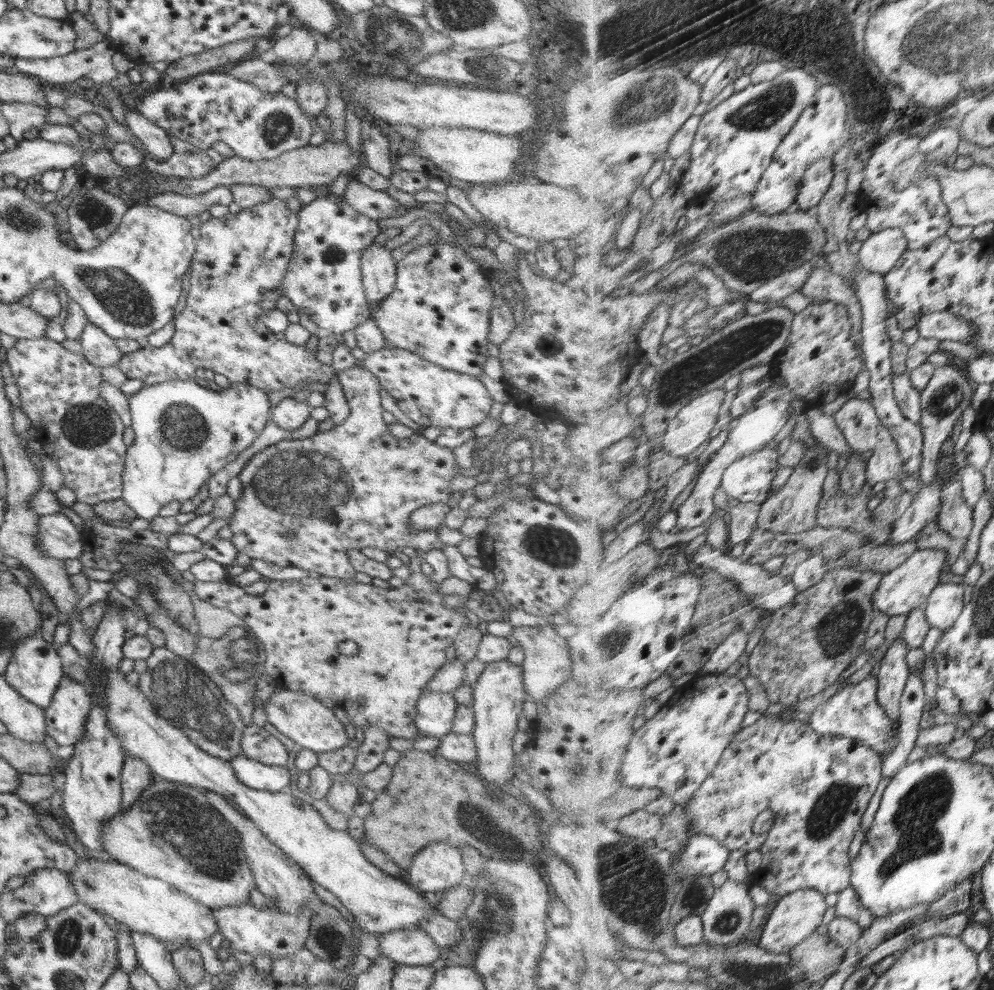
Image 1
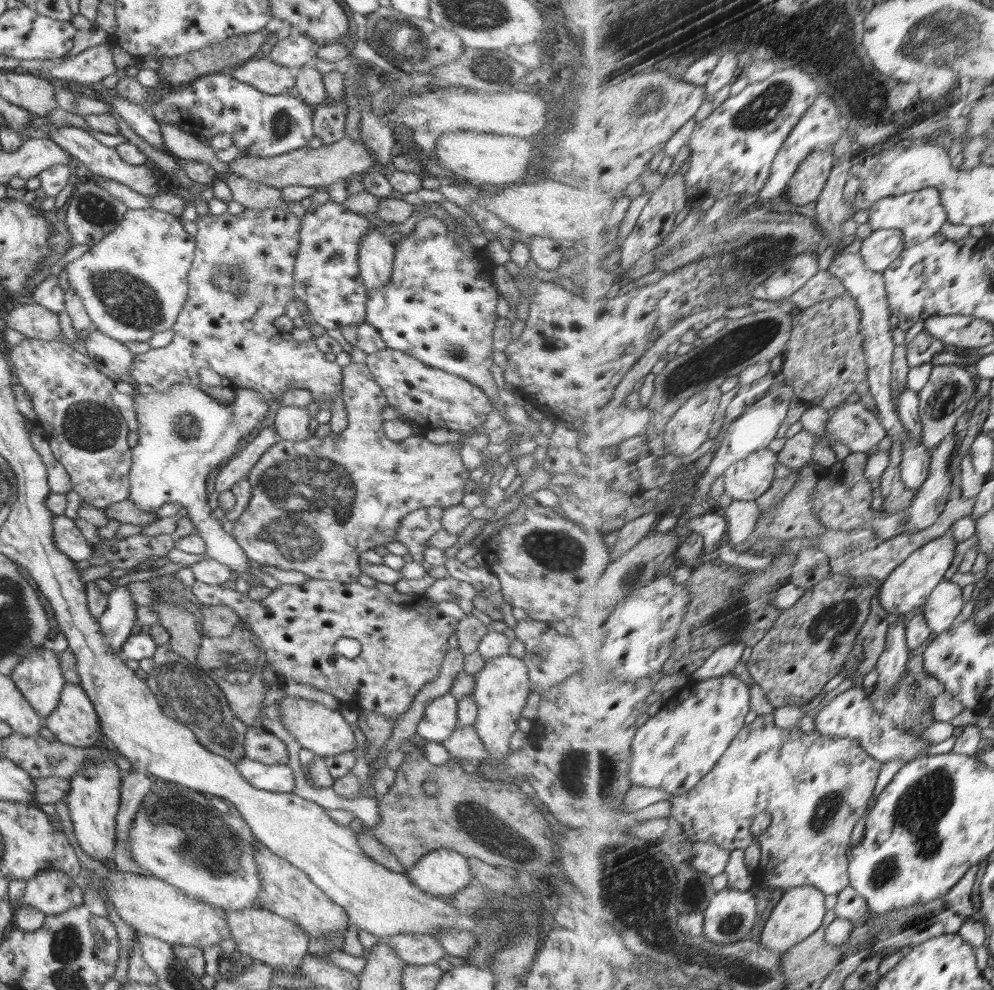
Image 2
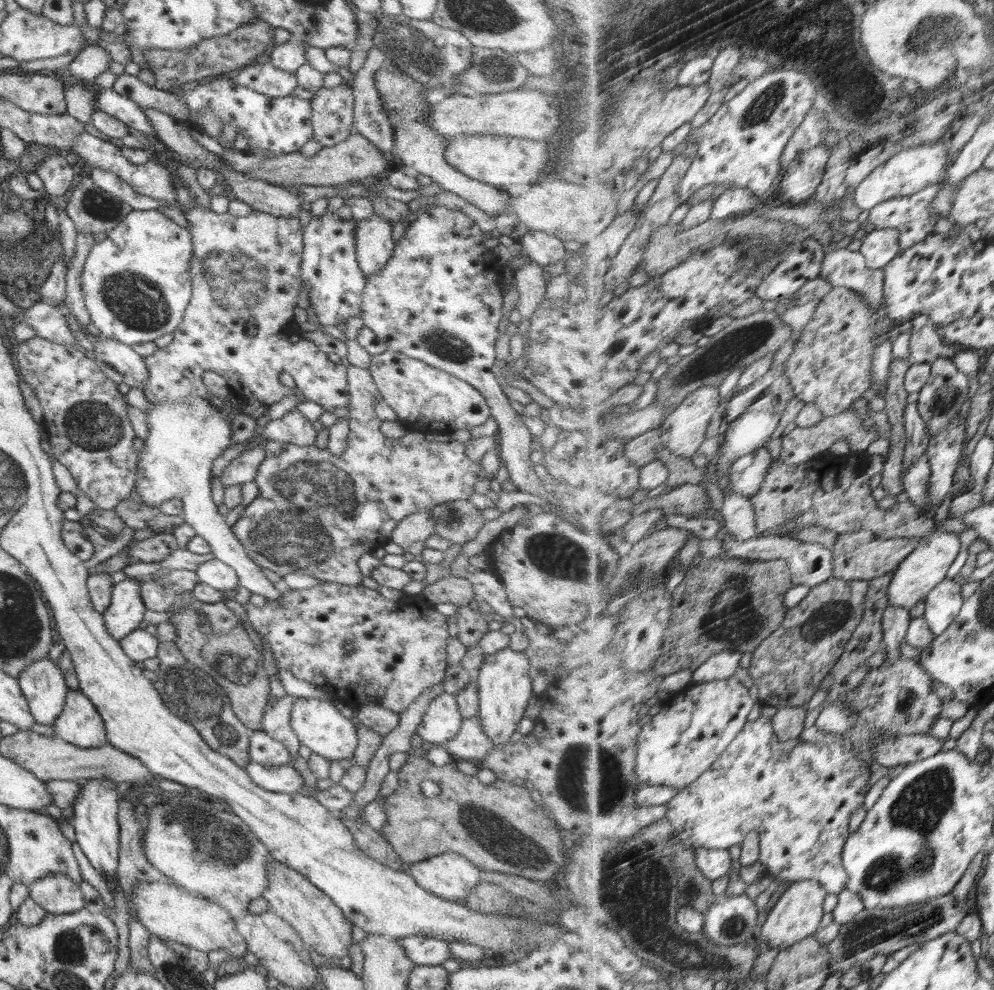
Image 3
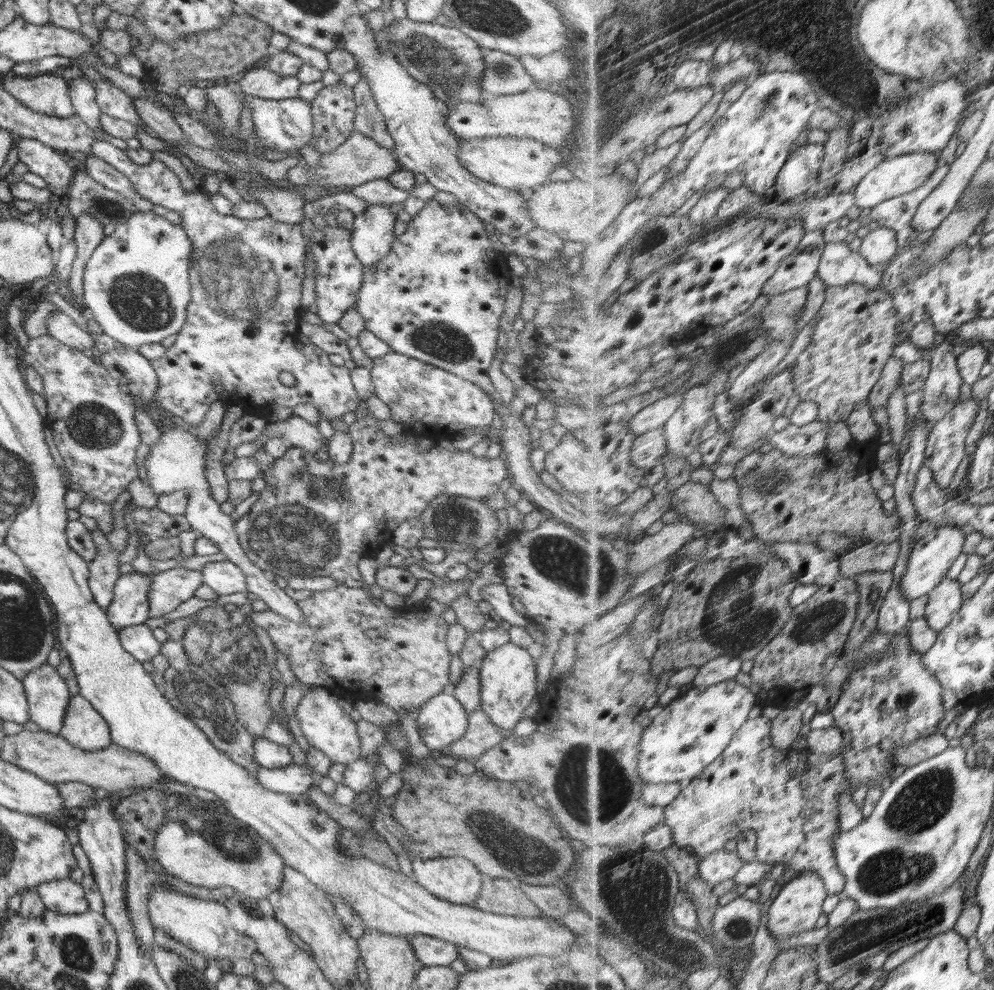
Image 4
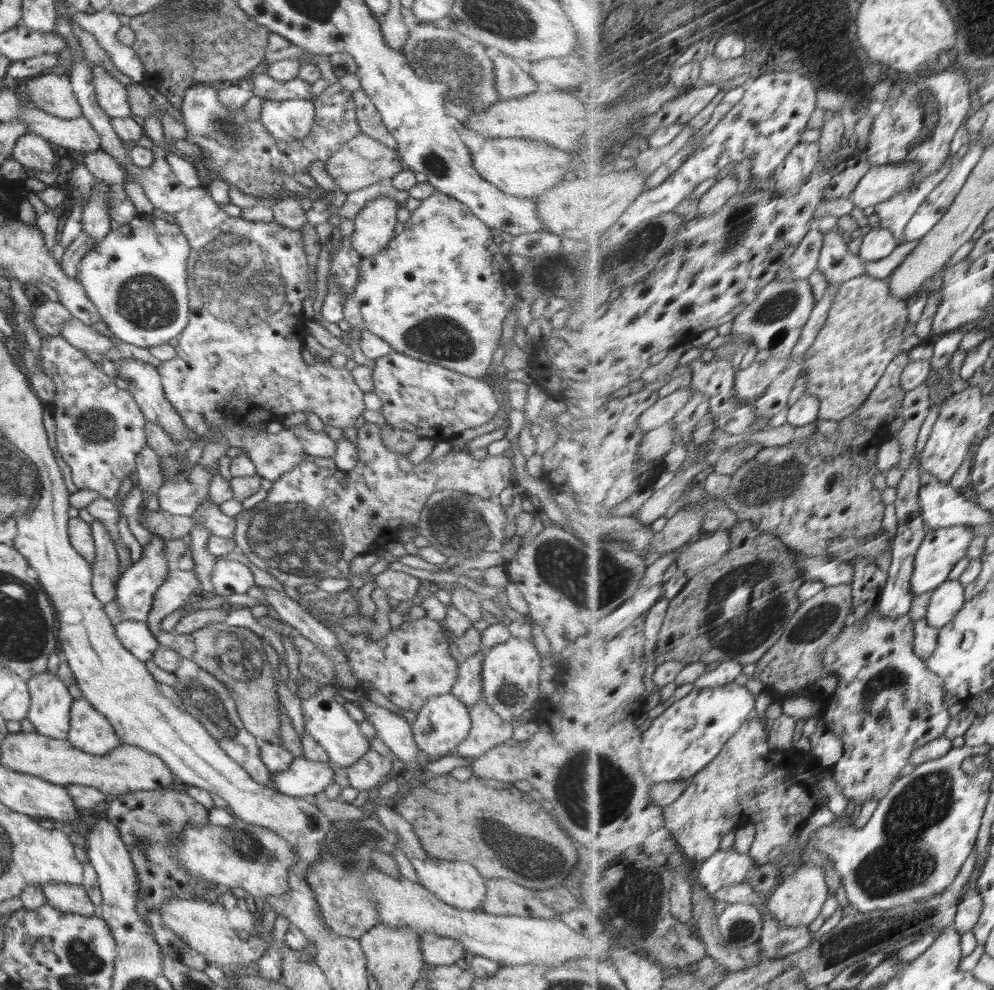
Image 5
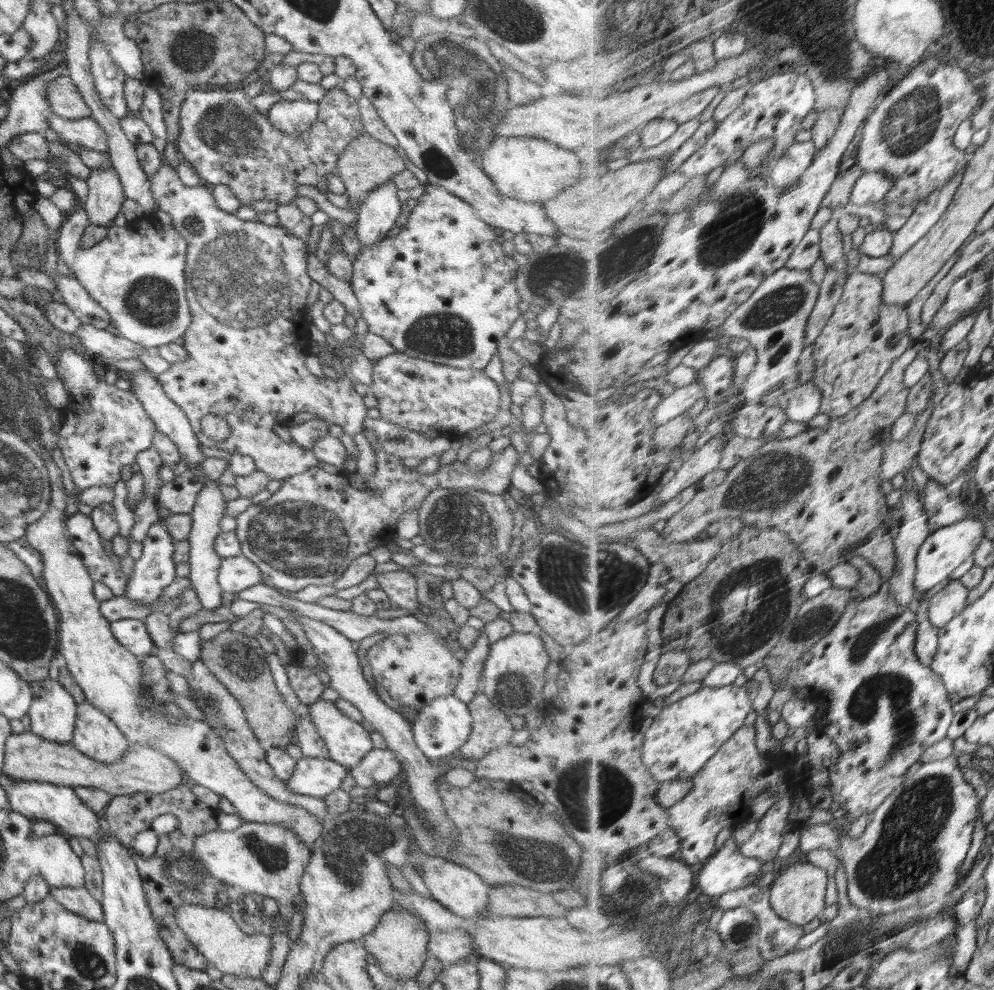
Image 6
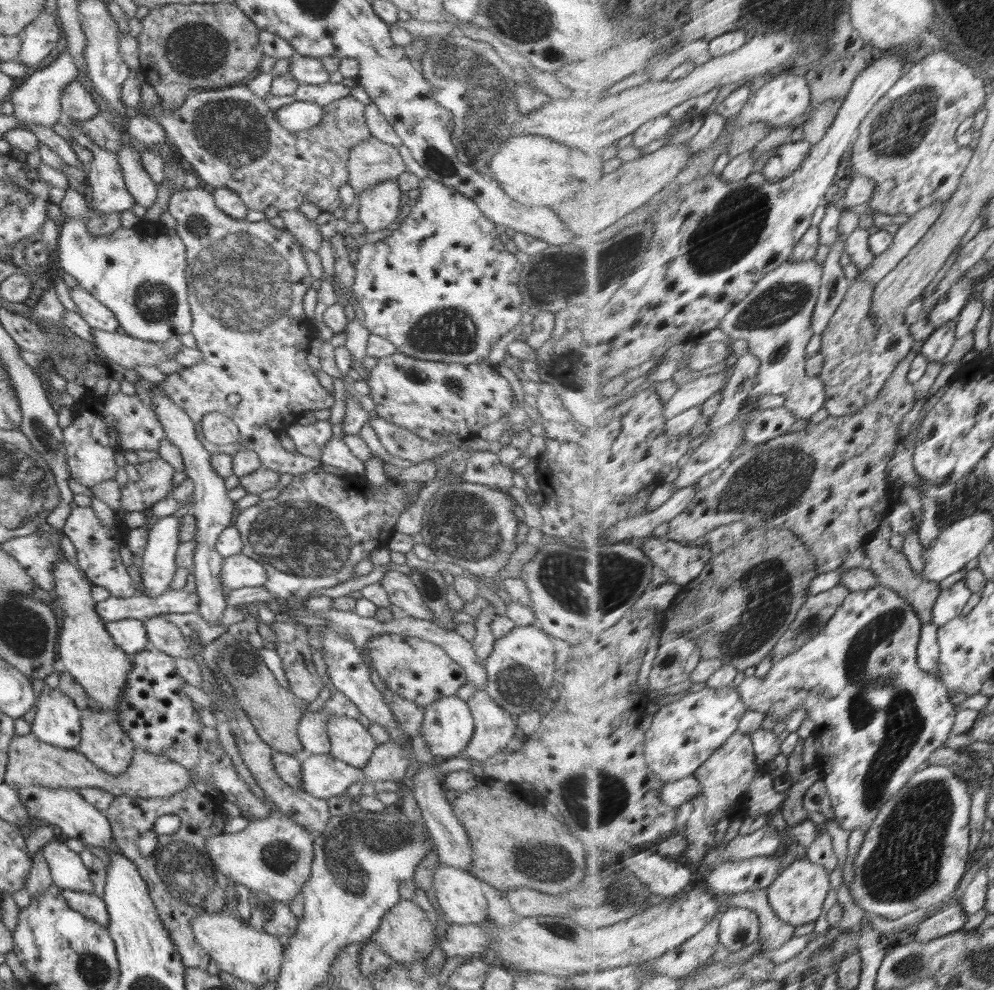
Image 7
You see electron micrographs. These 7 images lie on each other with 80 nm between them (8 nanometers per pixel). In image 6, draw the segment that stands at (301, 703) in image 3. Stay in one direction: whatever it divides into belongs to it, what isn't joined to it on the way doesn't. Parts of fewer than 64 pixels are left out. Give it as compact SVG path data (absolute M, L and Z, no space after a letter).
M319 698L310 704L308 718L327 744L329 757L350 769L373 749L369 732L344 715L334 701Z

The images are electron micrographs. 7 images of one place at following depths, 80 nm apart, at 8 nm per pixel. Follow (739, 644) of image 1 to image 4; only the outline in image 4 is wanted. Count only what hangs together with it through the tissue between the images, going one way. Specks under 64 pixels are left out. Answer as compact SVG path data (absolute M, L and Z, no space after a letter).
M720 656L701 667L694 686L708 688L726 680L736 679L743 671L743 660L733 656Z

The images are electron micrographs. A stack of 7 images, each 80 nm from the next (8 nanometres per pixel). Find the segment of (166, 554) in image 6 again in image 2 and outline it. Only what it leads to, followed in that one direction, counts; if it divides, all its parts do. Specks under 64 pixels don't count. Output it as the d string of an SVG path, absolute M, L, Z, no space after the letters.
M118 586L107 594L107 607L98 621L106 644L120 654L132 626L138 623L135 602L126 586Z

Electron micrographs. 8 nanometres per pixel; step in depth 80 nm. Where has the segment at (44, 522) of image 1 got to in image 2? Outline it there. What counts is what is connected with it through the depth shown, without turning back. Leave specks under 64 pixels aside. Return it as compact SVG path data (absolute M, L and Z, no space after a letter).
M56 515L53 520L53 539L57 549L69 556L74 562L86 561L94 555L91 546L72 519Z

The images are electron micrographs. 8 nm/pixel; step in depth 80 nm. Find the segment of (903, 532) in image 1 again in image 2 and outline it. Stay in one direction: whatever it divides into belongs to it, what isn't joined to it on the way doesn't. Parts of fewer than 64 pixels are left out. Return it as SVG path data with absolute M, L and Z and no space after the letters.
M952 432L934 452L928 481L920 488L906 517L905 534L919 533L938 522L940 514L946 510L946 504L952 494L952 474L950 460L956 452L961 434Z

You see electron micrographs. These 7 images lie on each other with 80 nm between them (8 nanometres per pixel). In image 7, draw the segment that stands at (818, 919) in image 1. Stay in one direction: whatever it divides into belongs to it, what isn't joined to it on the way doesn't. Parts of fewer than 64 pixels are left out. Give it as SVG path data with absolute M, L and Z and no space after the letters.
M800 859L786 868L773 882L767 883L769 887L769 899L773 904L780 919L793 926L802 926L815 922L824 914L826 898L830 894L832 882L830 882L831 870L827 866L816 864L810 859Z

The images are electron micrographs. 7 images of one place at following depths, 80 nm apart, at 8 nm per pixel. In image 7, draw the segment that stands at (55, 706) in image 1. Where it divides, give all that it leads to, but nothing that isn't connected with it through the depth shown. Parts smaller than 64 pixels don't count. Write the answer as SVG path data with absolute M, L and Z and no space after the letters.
M87 706L80 714L80 744L78 751L98 768L112 776L126 772L135 748L128 734L106 712Z

